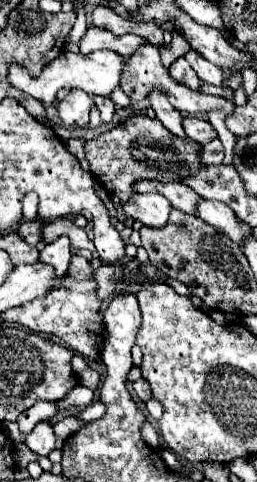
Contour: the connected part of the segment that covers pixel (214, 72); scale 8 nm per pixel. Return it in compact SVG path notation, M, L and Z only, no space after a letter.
M189 50L189 52L185 54L185 60L191 64L191 68L197 72L197 76L199 76L201 80L205 80L205 82L209 82L209 84L213 84L213 86L221 86L223 74L221 74L221 68L219 68L219 66L207 62L207 60L205 60L201 54L197 54L195 50Z

